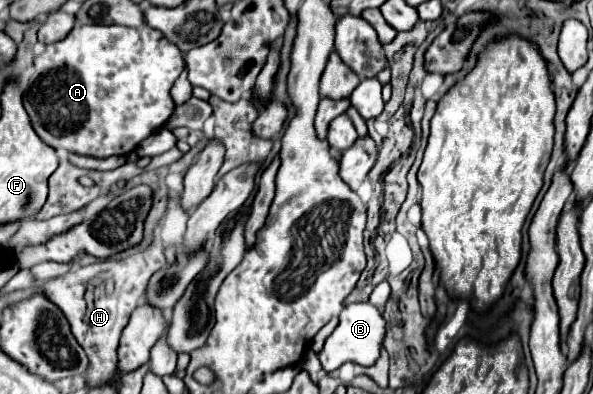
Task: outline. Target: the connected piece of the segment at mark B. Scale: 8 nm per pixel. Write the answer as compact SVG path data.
M370 303L346 305L340 313L338 327L326 339L324 349L318 355L324 373L332 373L348 361L356 363L356 365L362 365L362 367L372 367L380 357L384 337L386 337L386 321L384 321L384 317L380 315L380 311L376 307L372 307Z

